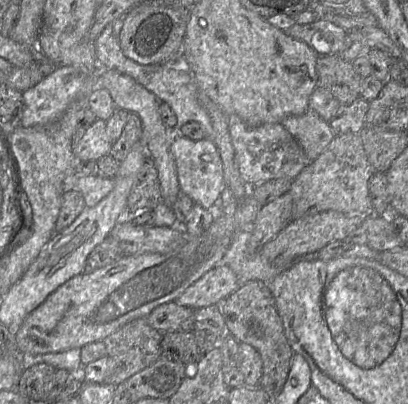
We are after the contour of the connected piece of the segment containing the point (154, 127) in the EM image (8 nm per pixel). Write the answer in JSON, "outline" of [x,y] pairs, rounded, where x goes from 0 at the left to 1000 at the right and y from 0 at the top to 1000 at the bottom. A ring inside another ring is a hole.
{"outline":[[[248,171],[235,188],[235,213],[248,213],[270,230],[287,270],[331,280],[343,290],[350,314],[346,349],[355,356],[360,381],[380,401],[400,500],[414,512],[422,512],[444,470],[434,441],[429,396],[417,369],[424,329],[404,312],[395,295],[390,280],[390,260],[395,252],[375,230],[363,225],[324,191],[282,171]]]}

